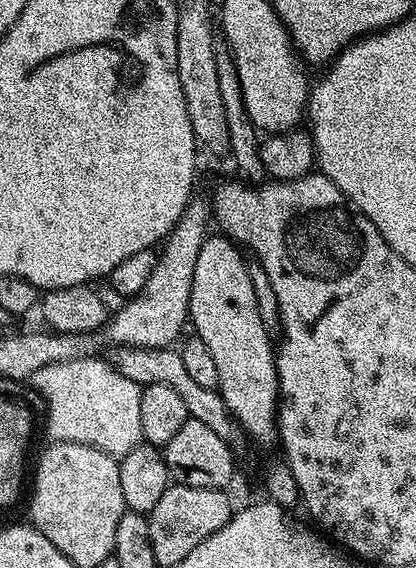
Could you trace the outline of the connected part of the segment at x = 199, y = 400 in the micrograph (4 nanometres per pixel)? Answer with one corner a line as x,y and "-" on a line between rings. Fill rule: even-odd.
117,346
112,350
114,351
111,355
108,355
108,360
114,366
114,369
119,370
126,378
141,386
151,385
152,383
164,383
166,386
172,386
184,398
185,409
191,420
207,424
227,443
235,443
234,441
241,439
241,429
238,422
228,411
222,394
218,390
204,388
193,382
188,371
185,370
184,359
177,348
171,346
160,348

